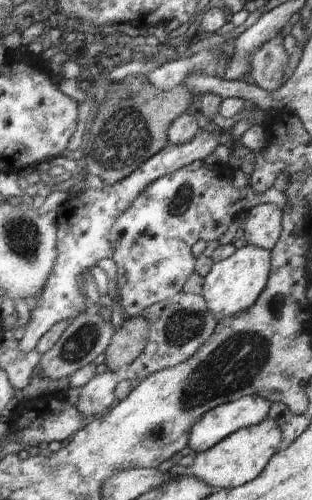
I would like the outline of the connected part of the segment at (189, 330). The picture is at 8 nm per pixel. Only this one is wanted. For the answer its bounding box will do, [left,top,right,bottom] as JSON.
[117,293,217,384]

